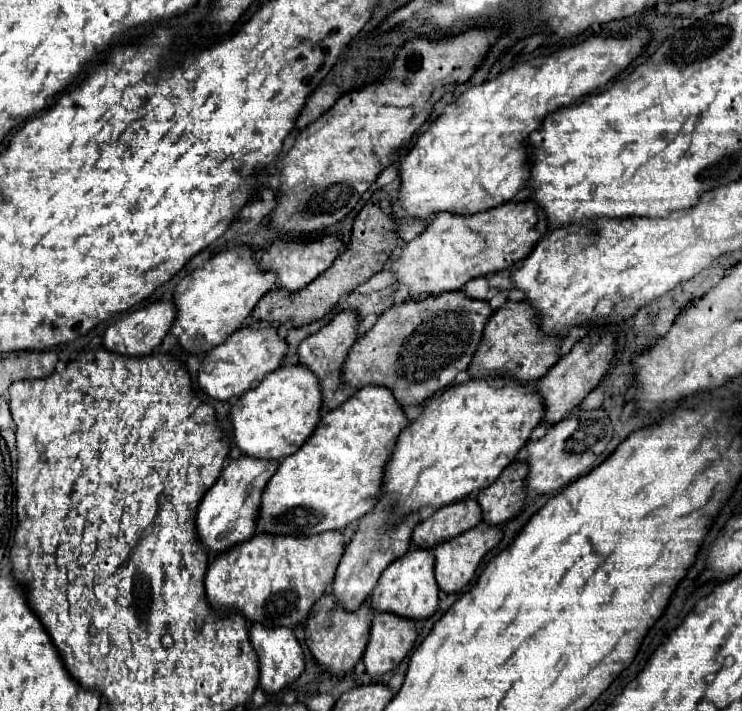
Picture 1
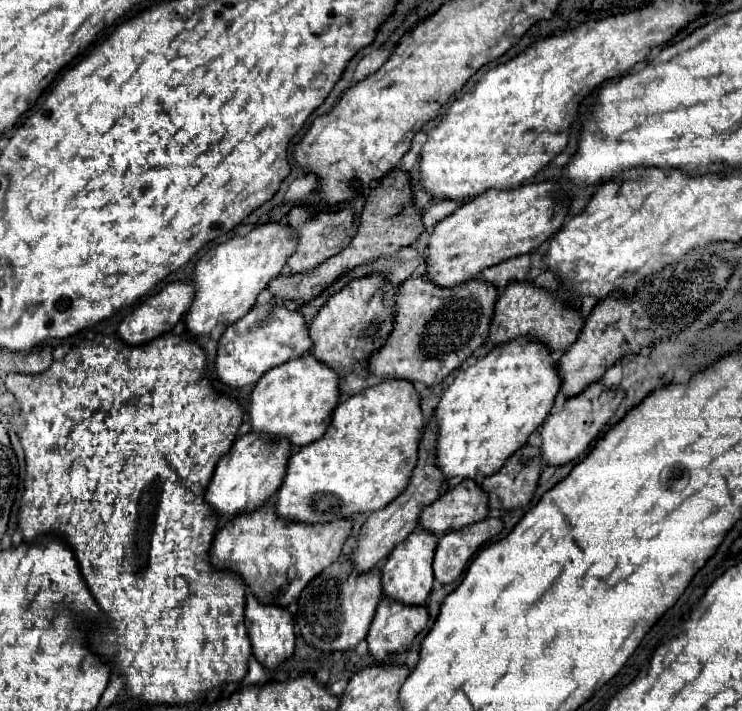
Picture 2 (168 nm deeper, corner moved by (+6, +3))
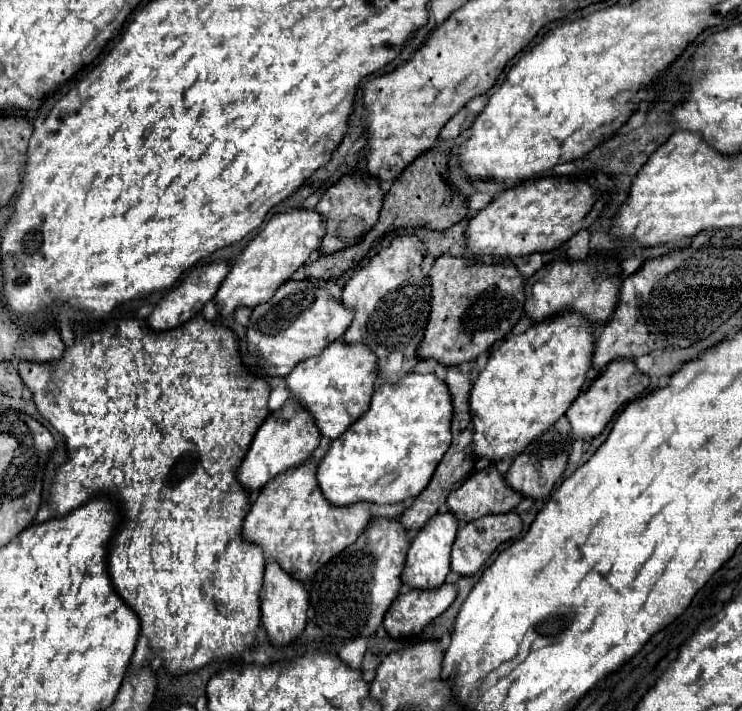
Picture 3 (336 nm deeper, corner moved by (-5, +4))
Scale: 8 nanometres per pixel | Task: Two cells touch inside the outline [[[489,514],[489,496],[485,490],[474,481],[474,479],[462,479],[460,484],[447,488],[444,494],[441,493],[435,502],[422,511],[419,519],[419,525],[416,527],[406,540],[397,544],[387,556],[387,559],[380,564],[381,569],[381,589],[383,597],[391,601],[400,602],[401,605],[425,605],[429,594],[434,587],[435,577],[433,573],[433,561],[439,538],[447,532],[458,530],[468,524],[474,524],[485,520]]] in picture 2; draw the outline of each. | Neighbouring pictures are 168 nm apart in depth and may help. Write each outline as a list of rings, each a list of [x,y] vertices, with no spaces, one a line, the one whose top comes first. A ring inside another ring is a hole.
[[[462,479],[460,484],[447,488],[444,494],[441,493],[435,502],[422,511],[419,519],[420,528],[424,531],[432,532],[438,538],[442,537],[447,532],[458,530],[468,524],[474,524],[485,520],[489,514],[489,496],[485,490],[474,481],[474,479]]]
[[[418,525],[380,564],[383,597],[401,605],[425,605],[434,587],[433,561],[439,538]]]

